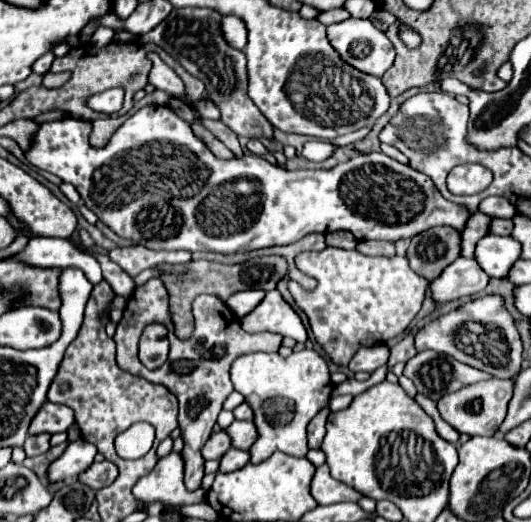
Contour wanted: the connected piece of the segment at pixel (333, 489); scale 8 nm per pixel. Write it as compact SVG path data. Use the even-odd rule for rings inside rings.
M327 464L319 466L315 472L315 478L311 482L311 494L317 500L317 504L335 504L335 502L359 502L363 494L357 490L351 490L345 482L339 482L331 478L331 472L327 470Z

